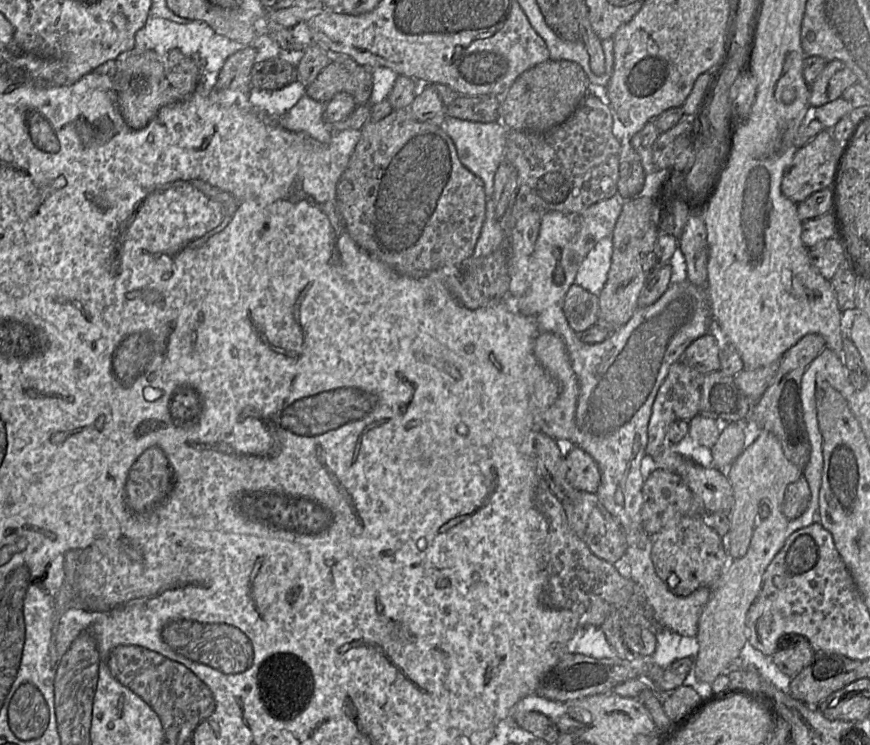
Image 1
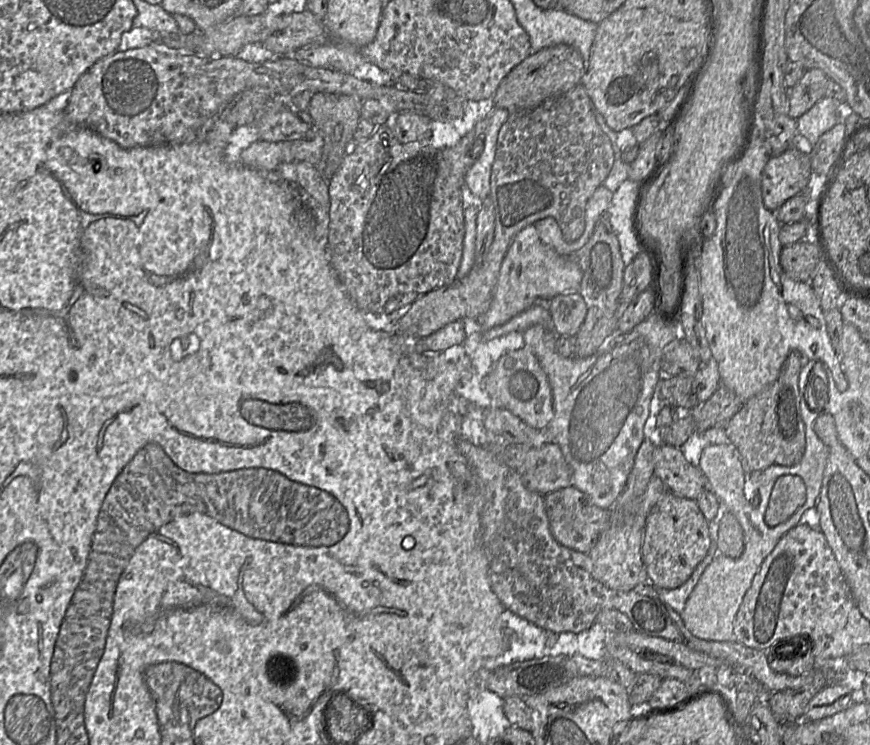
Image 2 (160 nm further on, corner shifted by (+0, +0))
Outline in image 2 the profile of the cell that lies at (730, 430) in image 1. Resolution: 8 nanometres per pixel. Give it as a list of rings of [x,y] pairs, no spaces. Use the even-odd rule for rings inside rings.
[[[731,443],[706,446],[701,452],[698,467],[706,479],[707,488],[718,499],[722,511],[732,513],[739,522],[743,530],[744,550],[738,558],[730,558],[716,553],[689,595],[685,607],[679,615],[686,629],[693,636],[702,640],[730,641],[735,640],[733,634],[735,616],[754,575],[780,538],[800,523],[804,510],[800,507],[785,522],[776,526],[768,526],[764,516],[769,501],[764,501],[763,494],[761,494],[759,504],[752,507],[744,497],[743,487],[746,473],[739,453]]]

